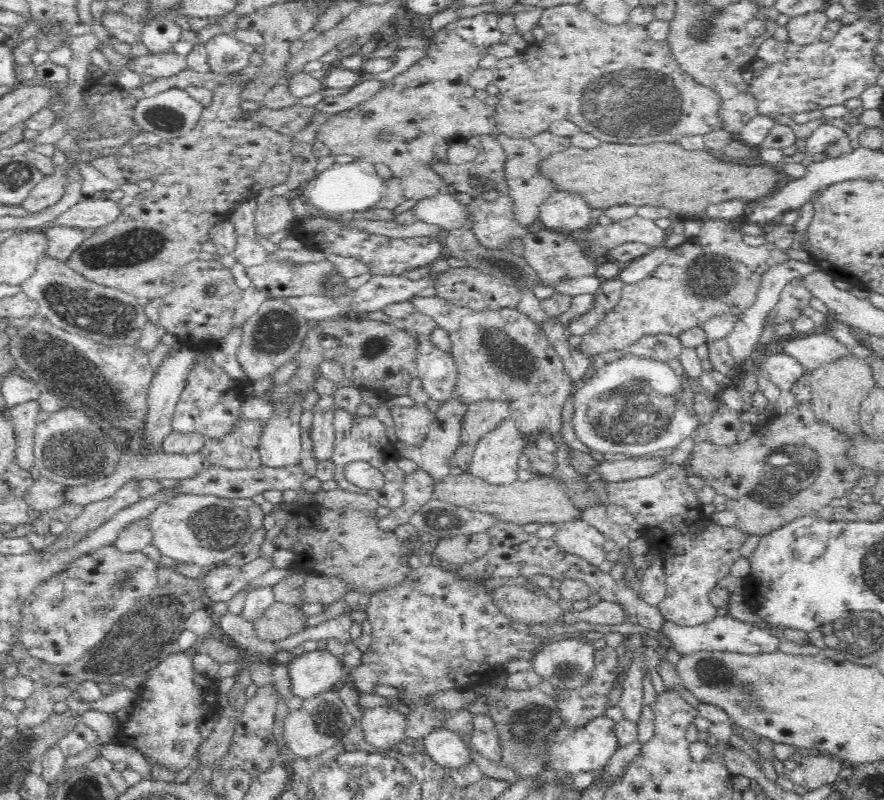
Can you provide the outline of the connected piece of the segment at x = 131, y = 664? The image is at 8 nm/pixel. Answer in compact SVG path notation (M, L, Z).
M172 567L159 568L156 588L142 602L134 606L131 614L118 619L110 633L95 648L72 665L50 665L38 662L23 644L18 641L8 655L15 662L21 676L30 678L34 684L43 686L58 684L66 686L68 682L82 683L92 680L104 682L104 676L139 674L143 669L155 668L163 659L177 651L176 639L184 629L185 618L196 609L202 609L205 596L201 578L190 578L181 575Z

